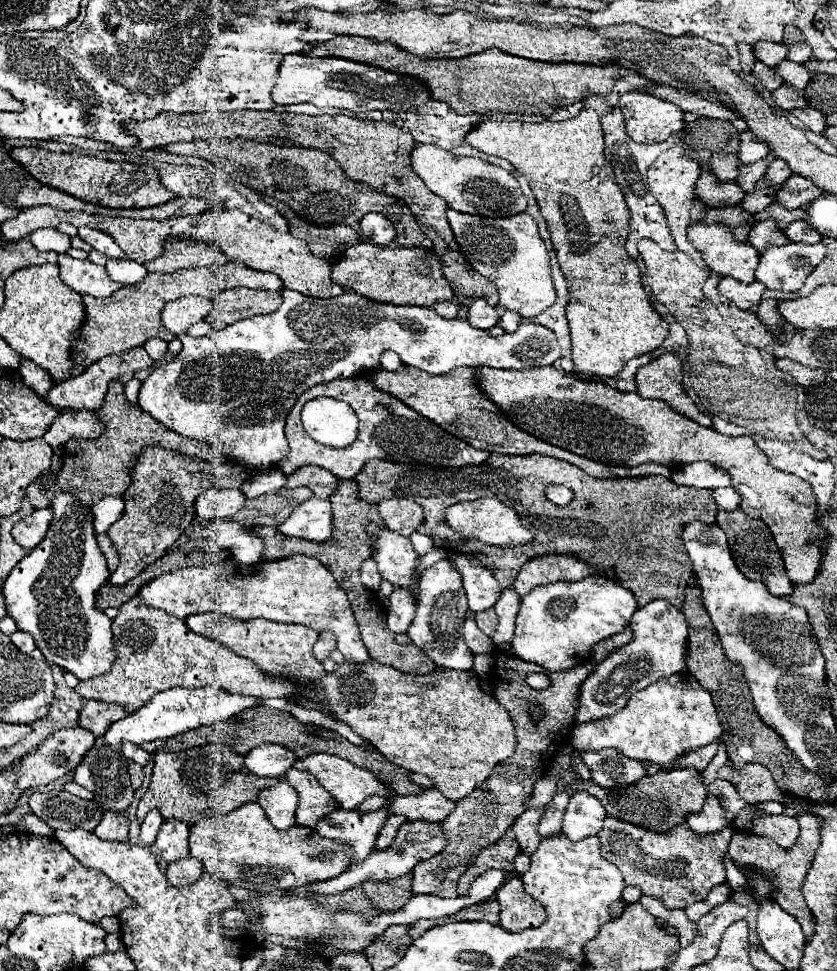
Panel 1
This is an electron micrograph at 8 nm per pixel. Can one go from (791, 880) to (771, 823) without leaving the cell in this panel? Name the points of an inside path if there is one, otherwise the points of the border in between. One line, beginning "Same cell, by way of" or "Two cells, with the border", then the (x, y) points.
Two cells, with the border (750, 830), (758, 836), (772, 838), (779, 845), (789, 848), (794, 846), (800, 835), (798, 816)

